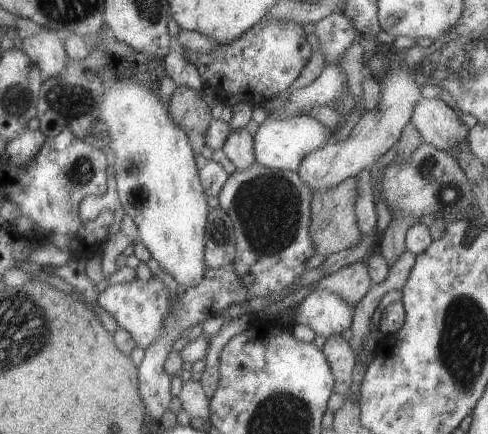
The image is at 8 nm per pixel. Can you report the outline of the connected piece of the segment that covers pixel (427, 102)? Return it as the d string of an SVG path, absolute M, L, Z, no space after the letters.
M440 98L419 100L411 121L420 131L424 142L451 155L455 147L469 137L468 125L458 117L451 103Z

